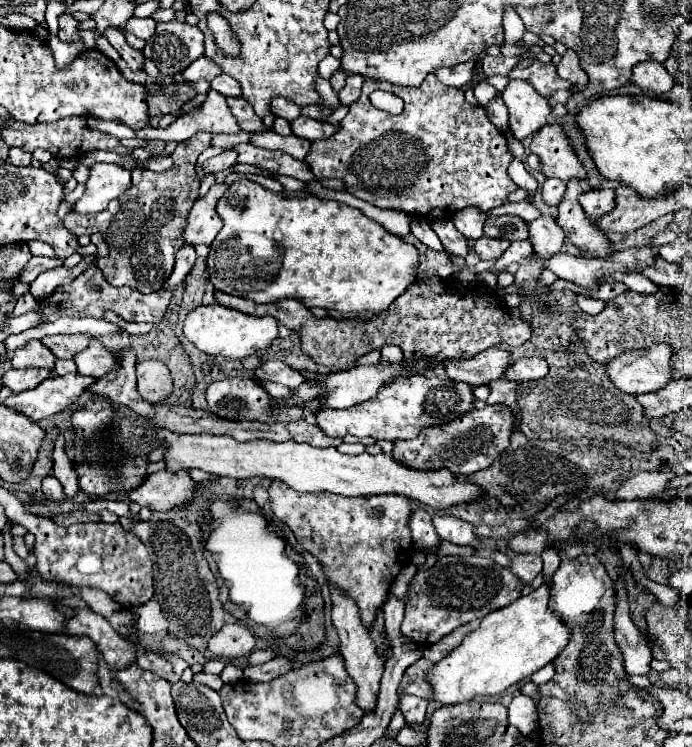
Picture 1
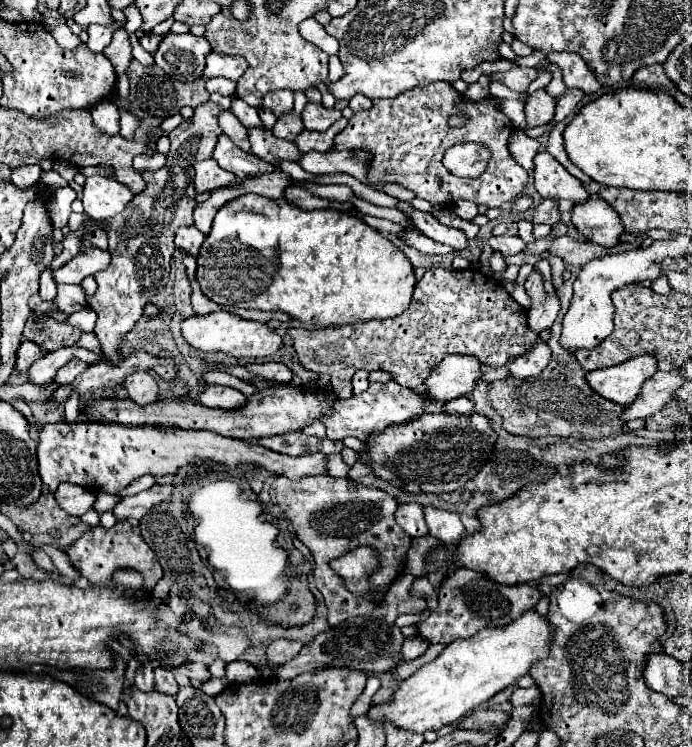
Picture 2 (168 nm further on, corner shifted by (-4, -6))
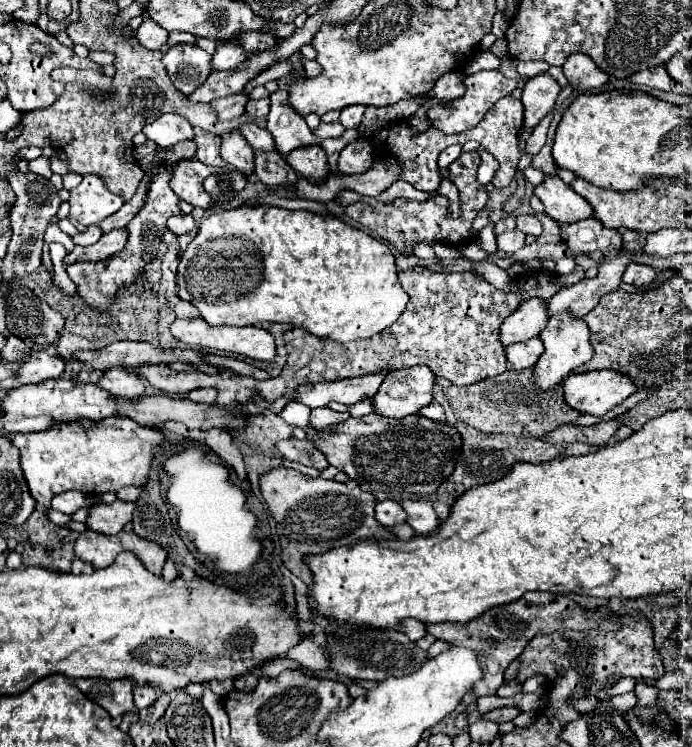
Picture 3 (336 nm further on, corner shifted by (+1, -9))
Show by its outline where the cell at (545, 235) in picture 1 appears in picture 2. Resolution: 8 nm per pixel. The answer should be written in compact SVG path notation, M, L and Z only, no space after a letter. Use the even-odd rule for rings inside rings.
M534 271L528 281L524 283L524 289L532 301L530 309L528 309L528 317L526 317L526 325L528 329L540 333L544 329L550 329L554 319L558 317L560 311L560 299L556 297L556 293L546 293L542 287L542 275L538 271Z

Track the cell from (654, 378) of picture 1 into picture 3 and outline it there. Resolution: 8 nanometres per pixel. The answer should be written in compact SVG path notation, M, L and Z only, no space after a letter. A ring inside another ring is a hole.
M595 370L567 376L565 384L567 404L579 412L605 416L631 394L637 392L633 380L615 370Z

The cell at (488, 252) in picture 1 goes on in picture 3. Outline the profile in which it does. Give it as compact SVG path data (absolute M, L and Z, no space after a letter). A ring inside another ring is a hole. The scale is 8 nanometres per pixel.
M507 230L497 236L497 250L503 254L515 254L525 246L525 234L519 230Z

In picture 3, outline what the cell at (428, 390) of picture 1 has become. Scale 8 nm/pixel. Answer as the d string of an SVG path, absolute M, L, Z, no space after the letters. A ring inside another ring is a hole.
M315 408L311 410L311 426L315 426L317 430L327 430L327 432L333 432L333 426L337 424L343 424L345 420L349 420L349 412L345 414L339 414L339 412L333 412L331 408Z

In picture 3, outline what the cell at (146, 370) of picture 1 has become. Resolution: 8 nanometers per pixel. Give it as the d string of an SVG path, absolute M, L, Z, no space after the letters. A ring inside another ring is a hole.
M111 368L103 374L103 378L99 380L99 386L103 390L107 390L109 394L113 394L115 398L123 398L123 400L137 400L141 396L145 396L145 384L139 376L129 374L123 368Z

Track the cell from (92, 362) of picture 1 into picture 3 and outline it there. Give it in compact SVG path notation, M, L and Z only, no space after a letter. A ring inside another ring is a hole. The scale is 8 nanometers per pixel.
M35 350L27 364L17 370L21 384L39 384L45 380L59 380L65 372L65 360L47 350Z

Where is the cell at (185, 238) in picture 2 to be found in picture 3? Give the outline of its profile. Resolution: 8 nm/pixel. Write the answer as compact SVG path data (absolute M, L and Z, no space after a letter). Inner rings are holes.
M175 216L167 220L167 228L175 234L175 236L193 236L197 232L197 222L193 220L193 216Z

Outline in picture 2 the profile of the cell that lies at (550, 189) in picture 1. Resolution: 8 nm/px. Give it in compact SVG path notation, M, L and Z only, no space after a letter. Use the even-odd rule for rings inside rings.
M542 199L542 203L536 207L532 223L546 223L554 225L560 221L560 211L558 211L558 201L554 199Z

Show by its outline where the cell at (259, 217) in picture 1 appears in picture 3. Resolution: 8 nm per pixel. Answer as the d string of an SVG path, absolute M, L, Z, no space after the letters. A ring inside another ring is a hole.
M239 206L207 216L199 226L197 236L181 254L177 286L179 298L195 304L201 316L209 322L207 324L203 318L175 320L171 324L171 334L177 340L193 348L233 352L253 360L275 358L275 338L265 328L253 324L283 322L305 328L315 336L327 336L335 342L351 342L369 338L391 326L409 302L409 296L397 278L395 256L383 242L335 216L311 214L307 210L285 210L277 206Z

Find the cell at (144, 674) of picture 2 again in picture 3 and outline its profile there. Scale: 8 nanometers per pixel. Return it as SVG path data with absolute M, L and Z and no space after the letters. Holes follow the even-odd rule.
M135 686L133 688L133 702L135 702L135 706L141 710L141 708L147 708L147 706L151 706L153 702L155 702L155 698L159 696L159 690L155 690L155 686Z

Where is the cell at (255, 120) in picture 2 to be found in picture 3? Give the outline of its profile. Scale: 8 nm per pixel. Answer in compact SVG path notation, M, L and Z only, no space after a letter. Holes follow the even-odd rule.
M245 122L239 130L241 130L243 138L253 146L253 150L273 150L275 148L275 142L265 128L261 128L253 122Z

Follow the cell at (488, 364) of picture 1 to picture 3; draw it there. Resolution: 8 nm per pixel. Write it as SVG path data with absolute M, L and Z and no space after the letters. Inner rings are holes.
M427 366L407 370L393 370L379 386L373 404L375 412L387 418L403 418L417 414L423 406L433 402L433 388L437 376Z

